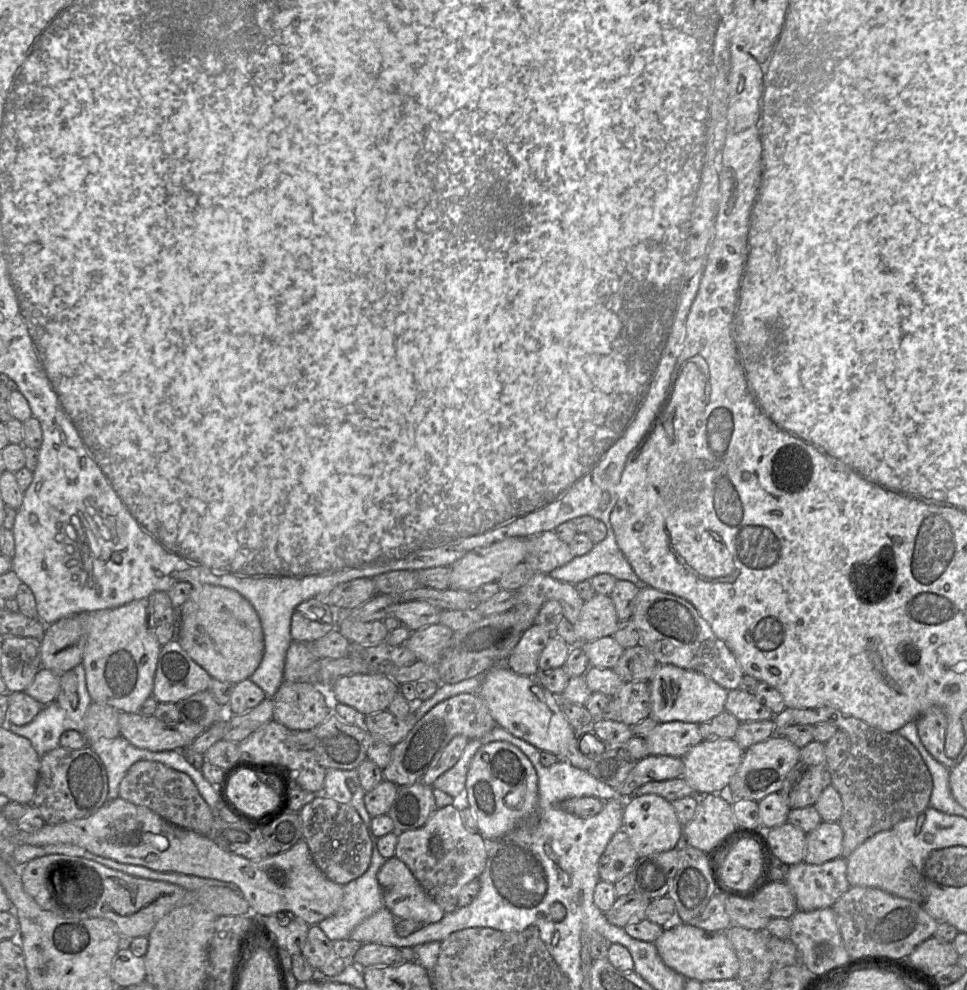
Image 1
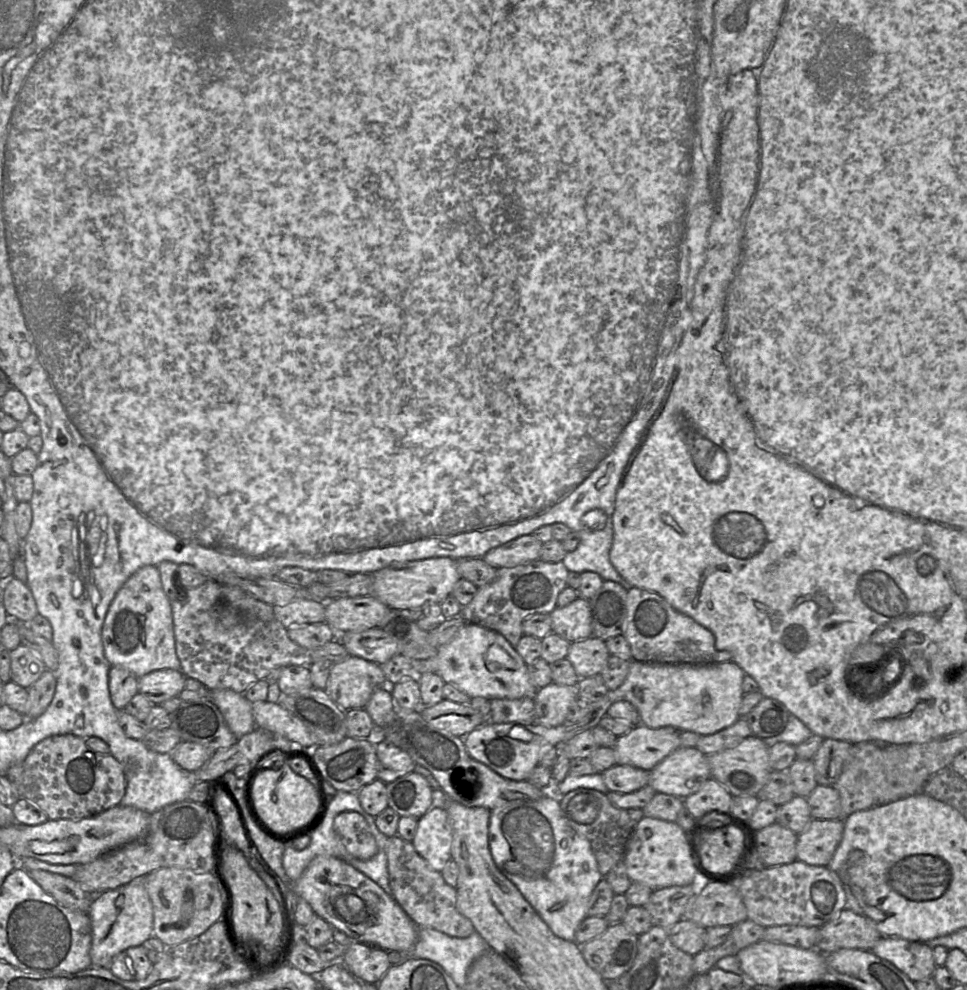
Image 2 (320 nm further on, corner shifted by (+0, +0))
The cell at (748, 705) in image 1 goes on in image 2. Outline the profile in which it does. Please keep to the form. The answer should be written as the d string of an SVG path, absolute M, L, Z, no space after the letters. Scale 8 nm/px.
M771 698L763 699L745 716L753 735L769 738L780 734L786 727L790 713L786 707Z

